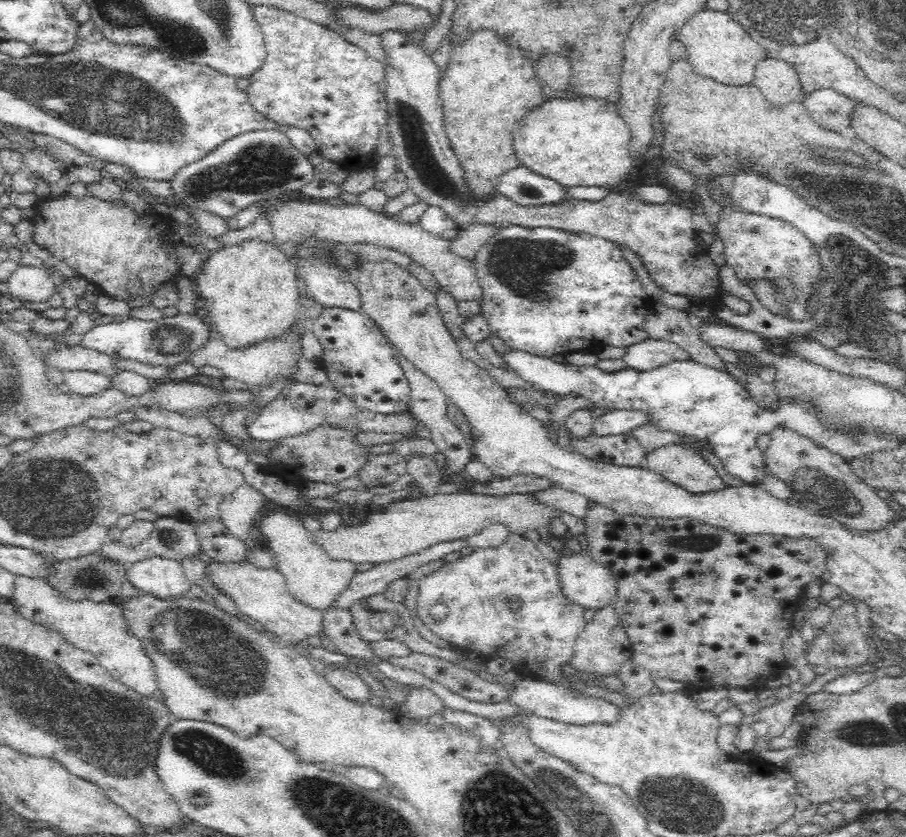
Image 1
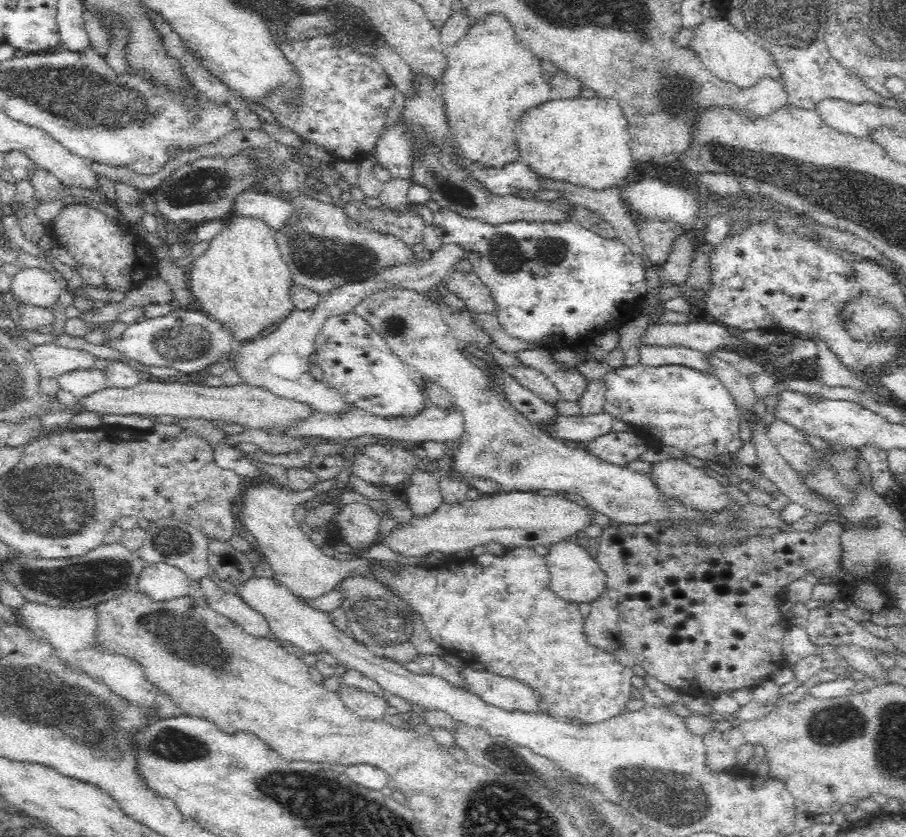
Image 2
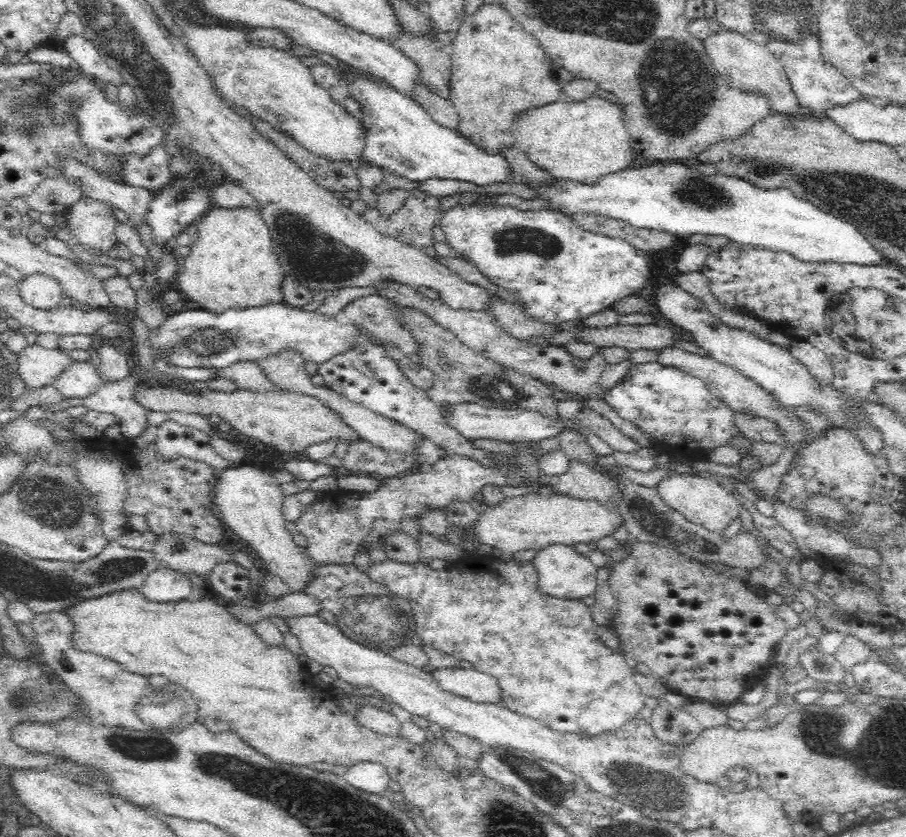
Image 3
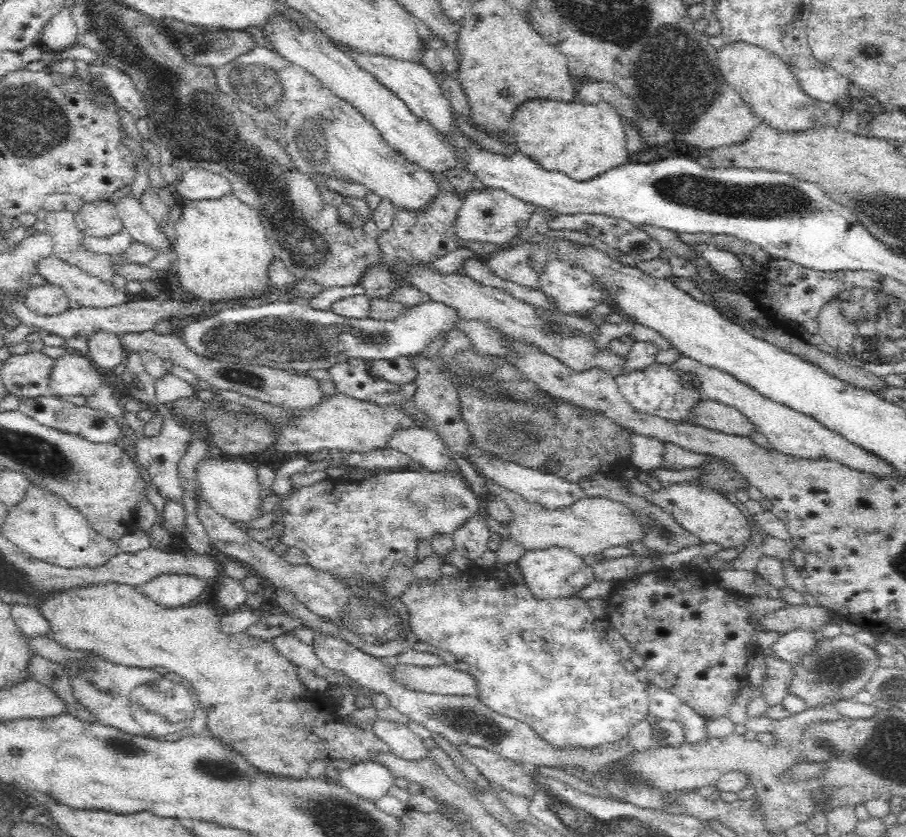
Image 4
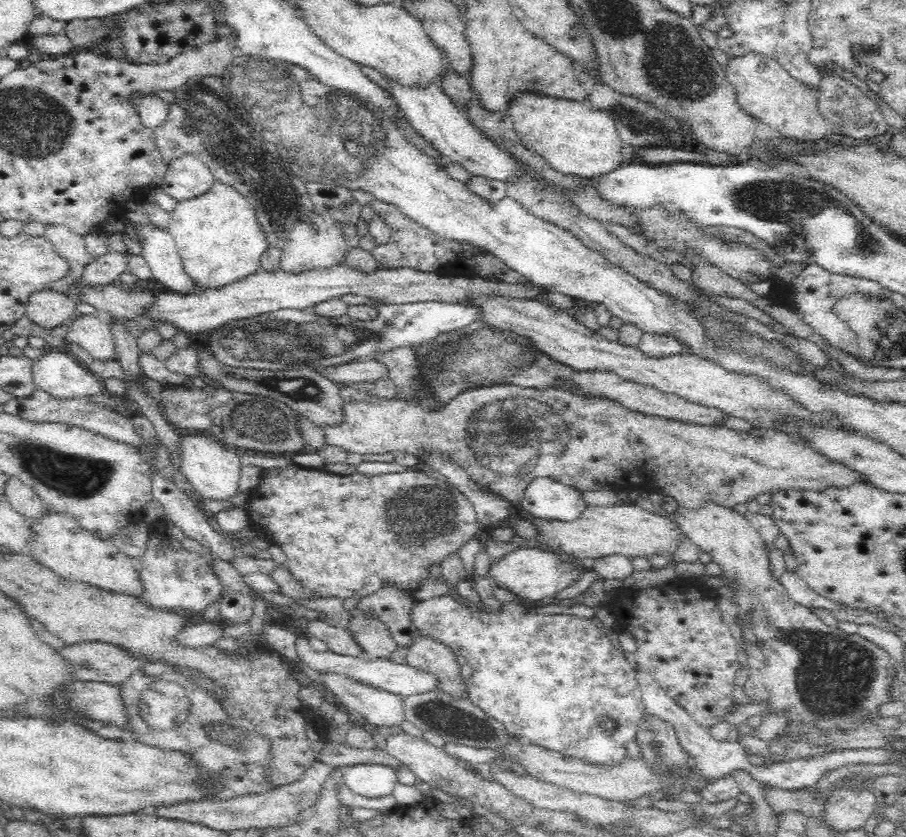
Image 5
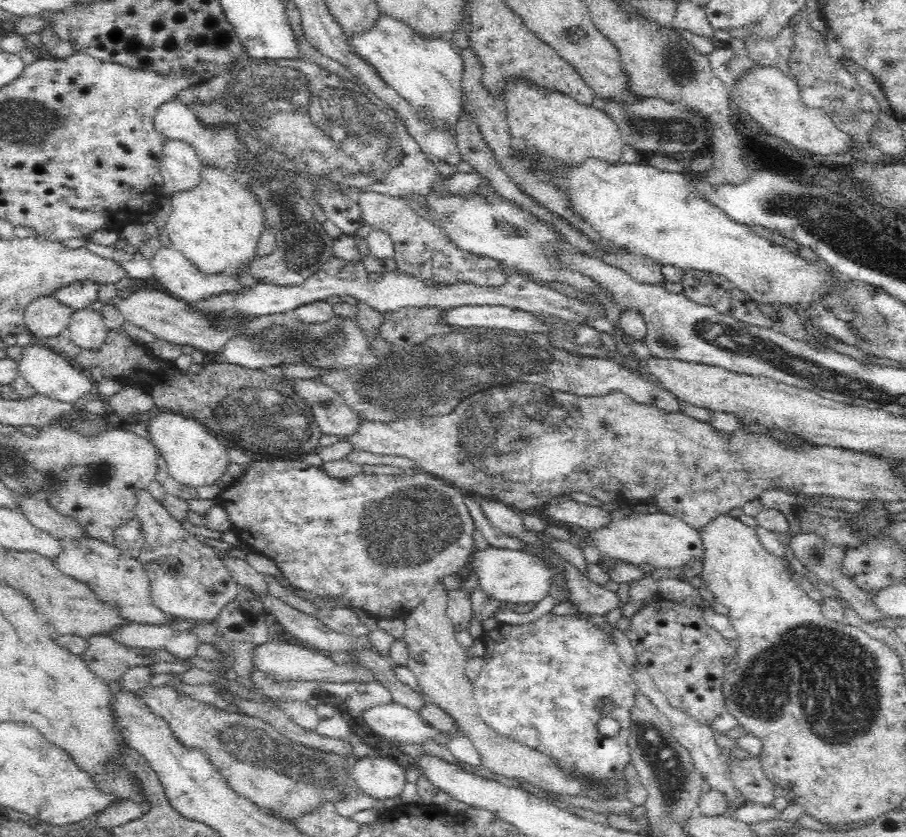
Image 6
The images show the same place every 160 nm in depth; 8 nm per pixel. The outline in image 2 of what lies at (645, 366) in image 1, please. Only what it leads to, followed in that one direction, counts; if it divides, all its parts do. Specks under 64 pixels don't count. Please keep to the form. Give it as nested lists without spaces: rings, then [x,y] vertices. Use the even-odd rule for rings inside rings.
[[[638,344],[638,362],[644,366],[682,365],[694,370],[709,372],[703,353],[685,346],[660,346]]]

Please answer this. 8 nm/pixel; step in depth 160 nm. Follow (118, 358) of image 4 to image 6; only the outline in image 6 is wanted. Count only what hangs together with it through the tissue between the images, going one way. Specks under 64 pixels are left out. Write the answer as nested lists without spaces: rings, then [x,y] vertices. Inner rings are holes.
[[[89,307],[79,309],[72,314],[67,326],[72,344],[82,350],[100,350],[110,330],[104,324],[100,313],[94,312]]]

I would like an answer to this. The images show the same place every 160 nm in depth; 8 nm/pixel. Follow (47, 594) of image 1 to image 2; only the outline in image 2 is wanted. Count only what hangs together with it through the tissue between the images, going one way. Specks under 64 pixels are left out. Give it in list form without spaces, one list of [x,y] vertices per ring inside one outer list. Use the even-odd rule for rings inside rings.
[[[25,601],[14,612],[18,621],[24,627],[34,631],[38,639],[50,640],[55,647],[55,652],[59,658],[83,672],[87,672],[93,678],[100,678],[106,685],[111,687],[116,694],[130,699],[133,704],[142,704],[153,710],[152,722],[159,719],[159,715],[153,707],[157,694],[160,694],[155,687],[145,677],[145,669],[138,661],[131,660],[122,654],[109,652],[96,636],[98,630],[98,607],[80,607],[69,609],[61,606],[50,606],[38,601]]]

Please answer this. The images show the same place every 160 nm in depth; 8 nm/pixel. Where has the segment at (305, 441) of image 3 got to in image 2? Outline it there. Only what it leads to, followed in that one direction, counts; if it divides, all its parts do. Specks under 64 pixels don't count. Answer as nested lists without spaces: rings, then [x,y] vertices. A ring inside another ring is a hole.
[[[143,378],[134,388],[114,388],[94,392],[90,396],[78,399],[78,406],[86,412],[95,412],[100,416],[108,414],[120,414],[120,416],[174,416],[174,417],[194,417],[206,420],[222,420],[223,423],[236,423],[248,429],[265,430],[266,427],[273,427],[281,431],[284,427],[291,425],[294,421],[303,419],[312,408],[301,402],[286,400],[272,394],[268,390],[254,388],[246,384],[239,383],[234,386],[221,385],[218,387],[197,385],[193,383],[173,382],[168,383],[163,380],[149,380]]]

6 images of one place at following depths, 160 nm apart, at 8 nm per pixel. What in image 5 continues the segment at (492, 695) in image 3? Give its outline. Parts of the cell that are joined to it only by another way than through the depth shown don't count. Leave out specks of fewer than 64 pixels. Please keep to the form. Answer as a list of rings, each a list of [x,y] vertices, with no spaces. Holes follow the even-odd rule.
[[[303,633],[298,635],[296,640],[296,649],[299,651],[300,657],[307,666],[322,674],[322,672],[334,672],[335,674],[342,674],[345,678],[352,678],[354,680],[368,683],[374,688],[391,692],[399,695],[402,698],[410,698],[422,696],[423,694],[438,691],[440,686],[440,678],[433,672],[423,672],[418,668],[412,668],[408,664],[397,664],[389,659],[373,659],[366,657],[355,656],[341,656],[334,654],[334,652],[316,652],[312,650],[309,640]]]

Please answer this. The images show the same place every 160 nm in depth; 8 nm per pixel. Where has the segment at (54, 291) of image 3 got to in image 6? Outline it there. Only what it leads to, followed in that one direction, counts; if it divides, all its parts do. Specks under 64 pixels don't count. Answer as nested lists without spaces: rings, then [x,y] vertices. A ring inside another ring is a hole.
[[[52,295],[36,298],[25,311],[27,332],[34,338],[56,336],[67,328],[74,312]]]

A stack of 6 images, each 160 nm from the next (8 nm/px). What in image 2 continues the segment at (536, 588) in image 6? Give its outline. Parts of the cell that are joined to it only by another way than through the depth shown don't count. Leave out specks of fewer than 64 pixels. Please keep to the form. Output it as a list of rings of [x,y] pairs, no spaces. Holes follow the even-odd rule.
[[[568,540],[557,542],[547,549],[544,557],[550,571],[549,585],[558,597],[570,603],[588,604],[607,592],[607,574],[598,566],[592,551]]]

